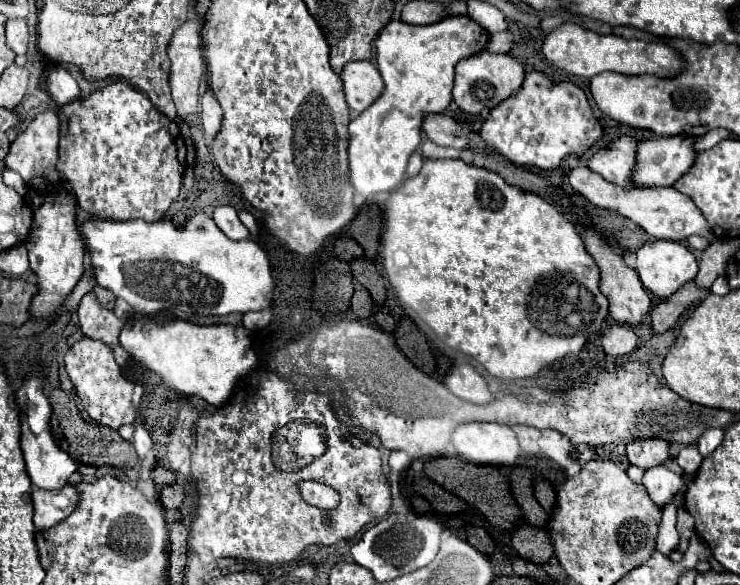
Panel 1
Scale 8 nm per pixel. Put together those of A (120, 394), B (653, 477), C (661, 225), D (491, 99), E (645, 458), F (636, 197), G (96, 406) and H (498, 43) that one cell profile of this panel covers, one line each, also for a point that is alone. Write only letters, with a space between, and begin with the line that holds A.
A G
B
C F
D
E
H

